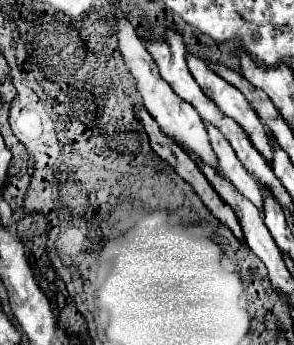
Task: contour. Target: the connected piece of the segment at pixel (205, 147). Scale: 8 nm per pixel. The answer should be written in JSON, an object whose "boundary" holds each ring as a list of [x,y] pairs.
{"boundary":[[[124,16],[118,18],[118,44],[120,44],[120,52],[122,52],[124,60],[126,60],[126,66],[128,66],[130,74],[138,82],[138,90],[140,90],[140,94],[144,98],[144,106],[152,114],[152,118],[158,122],[162,134],[168,134],[168,138],[172,138],[190,156],[200,158],[204,164],[208,164],[214,170],[218,170],[218,166],[216,166],[216,154],[214,154],[214,150],[212,150],[212,146],[208,142],[208,130],[206,130],[202,118],[196,114],[196,110],[188,102],[184,102],[182,98],[178,98],[174,94],[174,90],[162,80],[162,76],[158,74],[158,66],[156,66],[154,58],[148,54],[146,46],[136,36],[134,26]]]}

